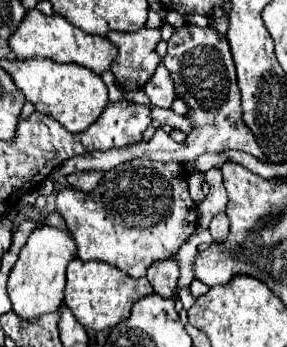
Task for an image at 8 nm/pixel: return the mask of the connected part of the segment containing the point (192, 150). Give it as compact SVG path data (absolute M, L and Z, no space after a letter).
M185 24L183 28L177 28L167 42L167 56L163 64L167 66L171 80L175 84L177 98L187 102L189 112L185 114L191 120L191 130L187 134L187 142L177 144L171 140L171 136L153 136L149 142L139 142L127 148L119 150L105 150L105 152L91 152L87 156L75 156L67 162L63 162L57 170L53 170L51 178L69 176L73 172L83 170L111 170L119 164L131 162L133 158L147 158L157 162L193 162L195 156L203 152L223 152L223 150L243 150L247 154L253 154L255 158L263 160L263 152L259 150L255 136L249 128L245 128L241 120L241 104L239 104L239 88L237 88L237 76L233 58L229 52L229 42L223 34L219 34L215 28L199 28L193 24Z

